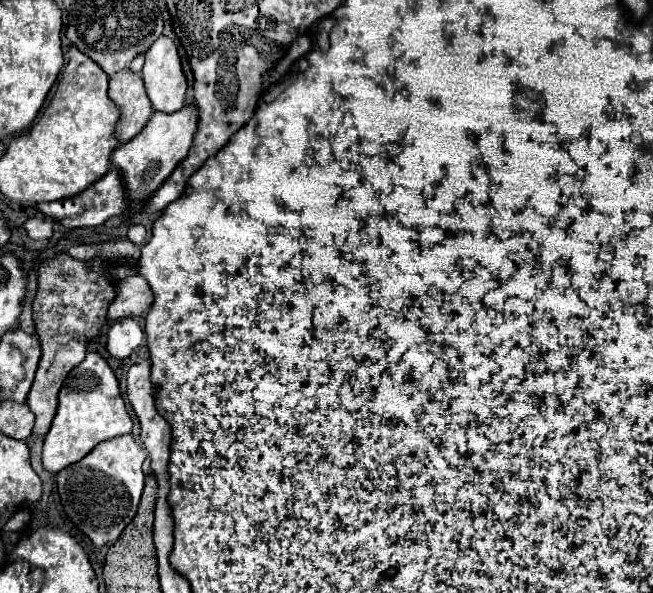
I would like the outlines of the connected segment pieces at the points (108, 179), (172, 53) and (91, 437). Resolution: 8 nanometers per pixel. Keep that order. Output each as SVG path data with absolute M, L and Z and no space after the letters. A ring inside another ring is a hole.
M111 167L101 179L97 179L85 191L81 191L81 193L77 193L73 197L67 197L67 199L59 199L59 201L51 201L51 203L39 203L37 209L45 217L59 221L65 229L97 227L97 225L103 225L109 217L121 215L121 211L125 211L125 187L121 189L119 171L113 171L113 167Z
M161 37L149 47L141 77L155 111L175 113L185 105L187 79L181 69L177 45L171 39Z
M87 353L87 357L67 375L59 391L59 407L43 443L43 467L49 473L81 461L101 441L131 433L133 421L125 409L125 401L119 391L119 383L99 353Z

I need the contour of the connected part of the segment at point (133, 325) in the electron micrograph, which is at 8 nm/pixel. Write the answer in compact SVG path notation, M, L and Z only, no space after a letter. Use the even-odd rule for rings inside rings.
M137 319L115 321L107 333L107 351L115 359L127 359L133 349L143 341L143 331Z

